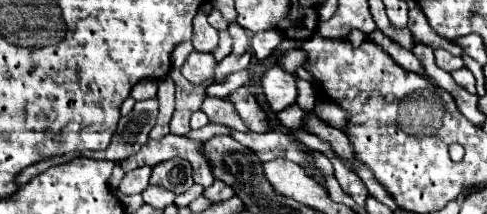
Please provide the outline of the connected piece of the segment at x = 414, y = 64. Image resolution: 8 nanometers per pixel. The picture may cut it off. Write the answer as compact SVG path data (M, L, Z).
M376 30L374 34L370 34L370 38L374 40L376 46L380 46L384 52L388 52L402 68L406 68L408 72L418 72L418 74L424 76L424 68L422 68L420 60L416 60L416 56L414 56L410 50L400 48L394 40L388 40L388 38L384 36L384 32L380 32L380 30Z

